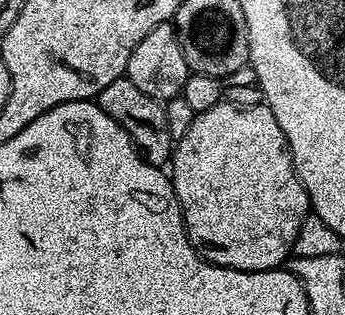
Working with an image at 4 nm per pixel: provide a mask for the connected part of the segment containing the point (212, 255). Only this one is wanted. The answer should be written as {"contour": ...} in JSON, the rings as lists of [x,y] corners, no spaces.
{"contour":[[[224,101],[198,112],[185,137],[174,144],[169,178],[175,186],[189,241],[202,259],[238,271],[273,271],[288,262],[309,204],[307,190],[291,164],[285,133],[281,133],[270,107],[238,107]]]}

